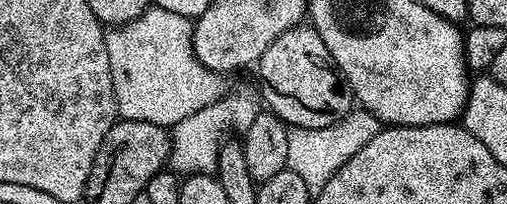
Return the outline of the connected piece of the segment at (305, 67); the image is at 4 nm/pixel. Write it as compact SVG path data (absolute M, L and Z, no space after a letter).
M298 25L283 33L269 46L267 53L263 53L260 63L256 64L256 71L261 78L259 94L264 106L289 127L319 129L354 110L355 96L331 53L327 53L323 37L319 37L312 26Z

